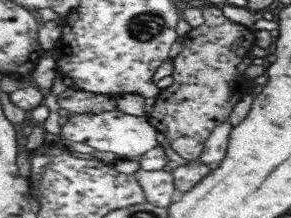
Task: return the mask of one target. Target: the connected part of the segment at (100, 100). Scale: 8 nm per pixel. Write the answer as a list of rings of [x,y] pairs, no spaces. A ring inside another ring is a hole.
[[[75,88],[62,91],[56,98],[60,108],[65,108],[71,114],[98,113],[112,111],[117,108],[115,96],[87,92]]]

